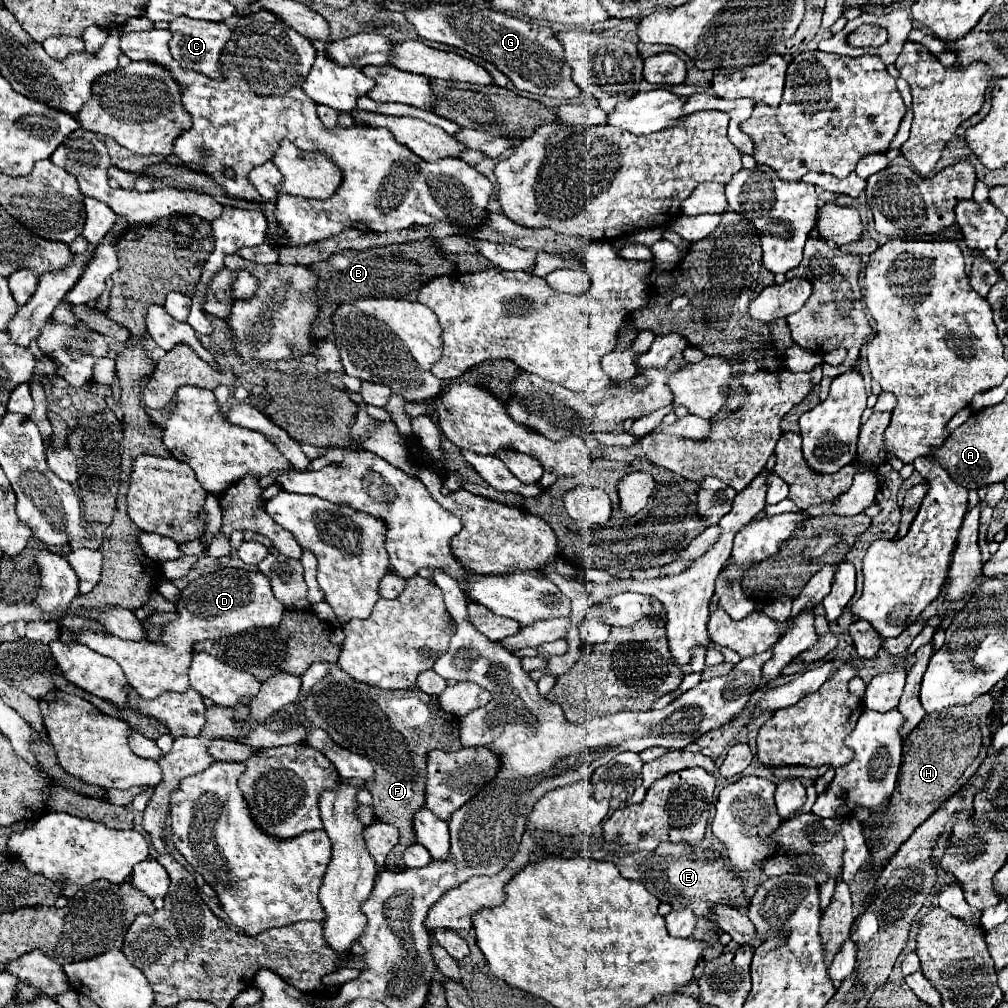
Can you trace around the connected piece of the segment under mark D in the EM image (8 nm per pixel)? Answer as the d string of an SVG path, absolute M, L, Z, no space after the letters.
M222 568L204 574L190 582L176 604L178 620L162 628L162 642L132 642L112 634L98 634L92 630L80 630L78 642L88 648L114 658L124 670L130 686L144 698L154 700L162 692L186 692L190 688L188 668L192 662L192 644L198 640L220 638L224 634L244 632L248 628L270 628L282 618L284 606L274 598L270 582L260 572Z

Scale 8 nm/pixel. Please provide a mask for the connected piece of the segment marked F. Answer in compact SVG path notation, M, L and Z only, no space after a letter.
M340 668L330 672L312 688L304 702L304 714L314 726L326 730L346 750L360 756L366 754L374 764L376 778L366 784L374 798L374 814L380 822L394 824L400 832L400 844L388 854L384 866L392 872L404 870L404 850L416 842L414 812L424 806L426 756L430 750L462 748L458 738L458 718L444 712L438 698L422 692L418 686L406 690L382 690L356 682Z

